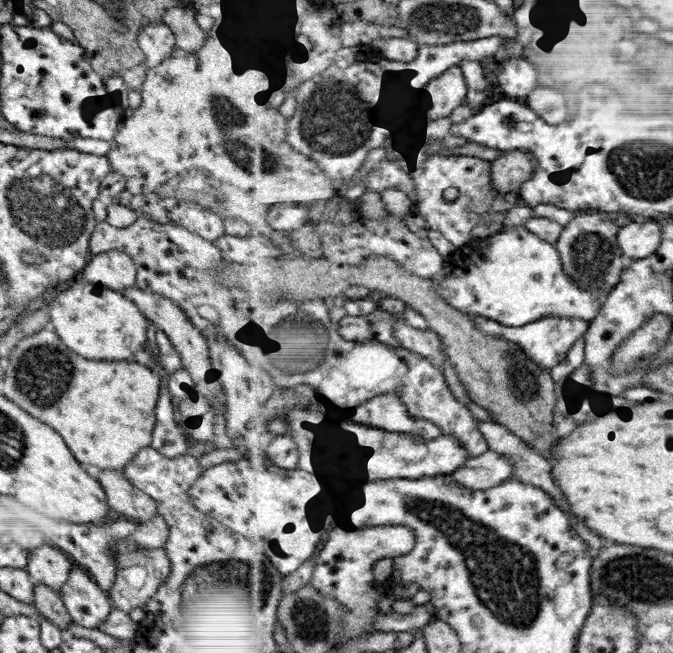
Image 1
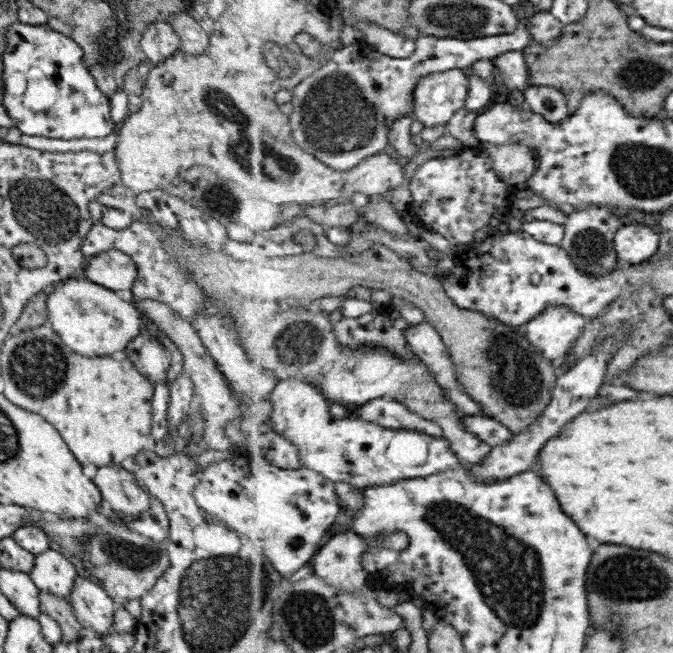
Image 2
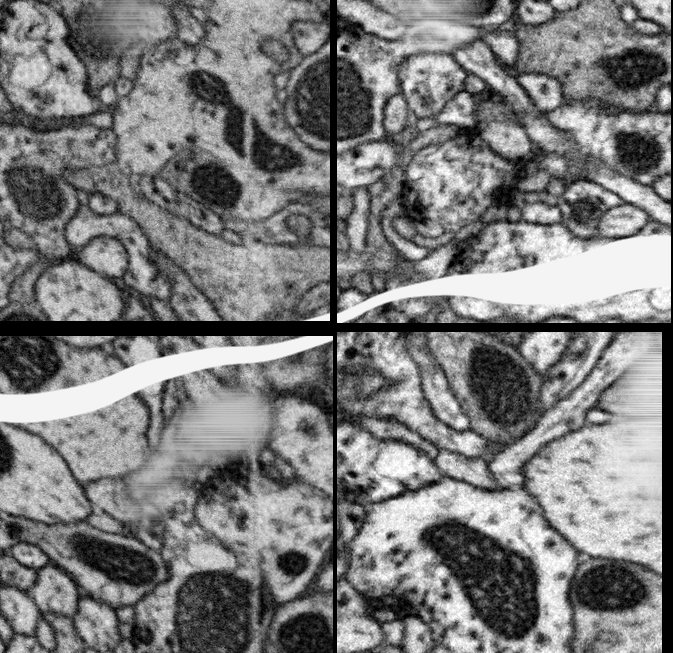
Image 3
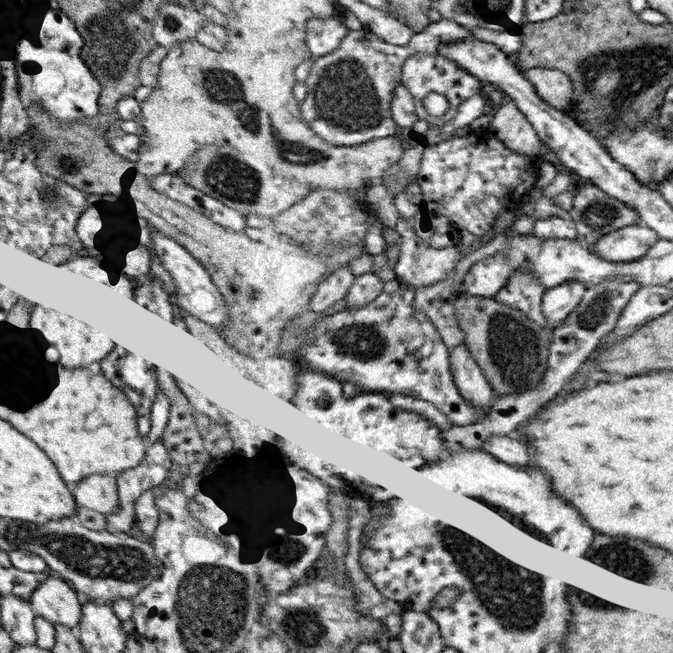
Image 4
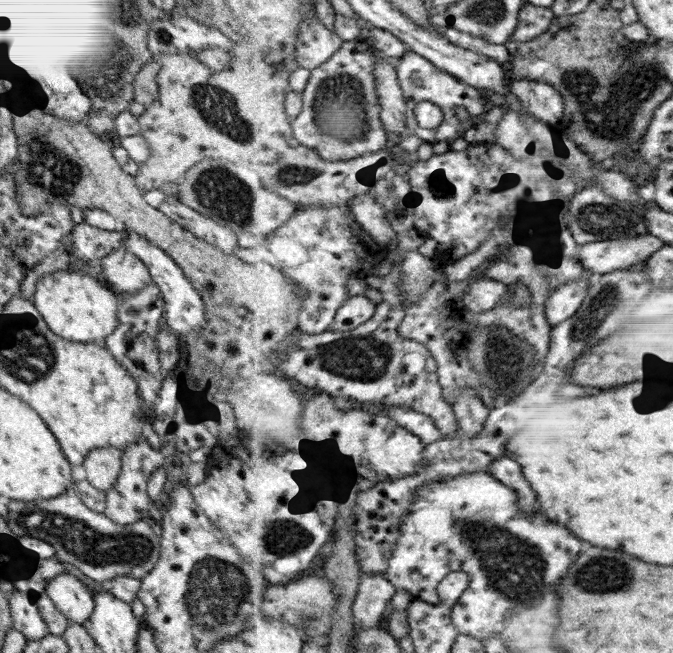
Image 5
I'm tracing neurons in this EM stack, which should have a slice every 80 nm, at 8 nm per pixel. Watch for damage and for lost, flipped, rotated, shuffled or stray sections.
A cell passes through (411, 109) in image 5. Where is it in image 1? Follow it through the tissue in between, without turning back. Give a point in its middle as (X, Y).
(441, 97)

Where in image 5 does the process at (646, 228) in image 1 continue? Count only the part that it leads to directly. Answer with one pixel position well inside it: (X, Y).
(601, 257)

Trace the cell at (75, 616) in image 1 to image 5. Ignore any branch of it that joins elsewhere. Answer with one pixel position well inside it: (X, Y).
(111, 625)

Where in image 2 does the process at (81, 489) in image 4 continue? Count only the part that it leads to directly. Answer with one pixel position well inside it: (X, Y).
(117, 488)

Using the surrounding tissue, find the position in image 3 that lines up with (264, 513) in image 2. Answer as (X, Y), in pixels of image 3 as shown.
(262, 534)

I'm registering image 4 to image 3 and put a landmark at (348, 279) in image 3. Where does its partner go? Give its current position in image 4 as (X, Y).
(362, 265)

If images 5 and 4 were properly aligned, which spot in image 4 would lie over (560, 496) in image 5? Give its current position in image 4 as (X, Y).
(567, 482)

